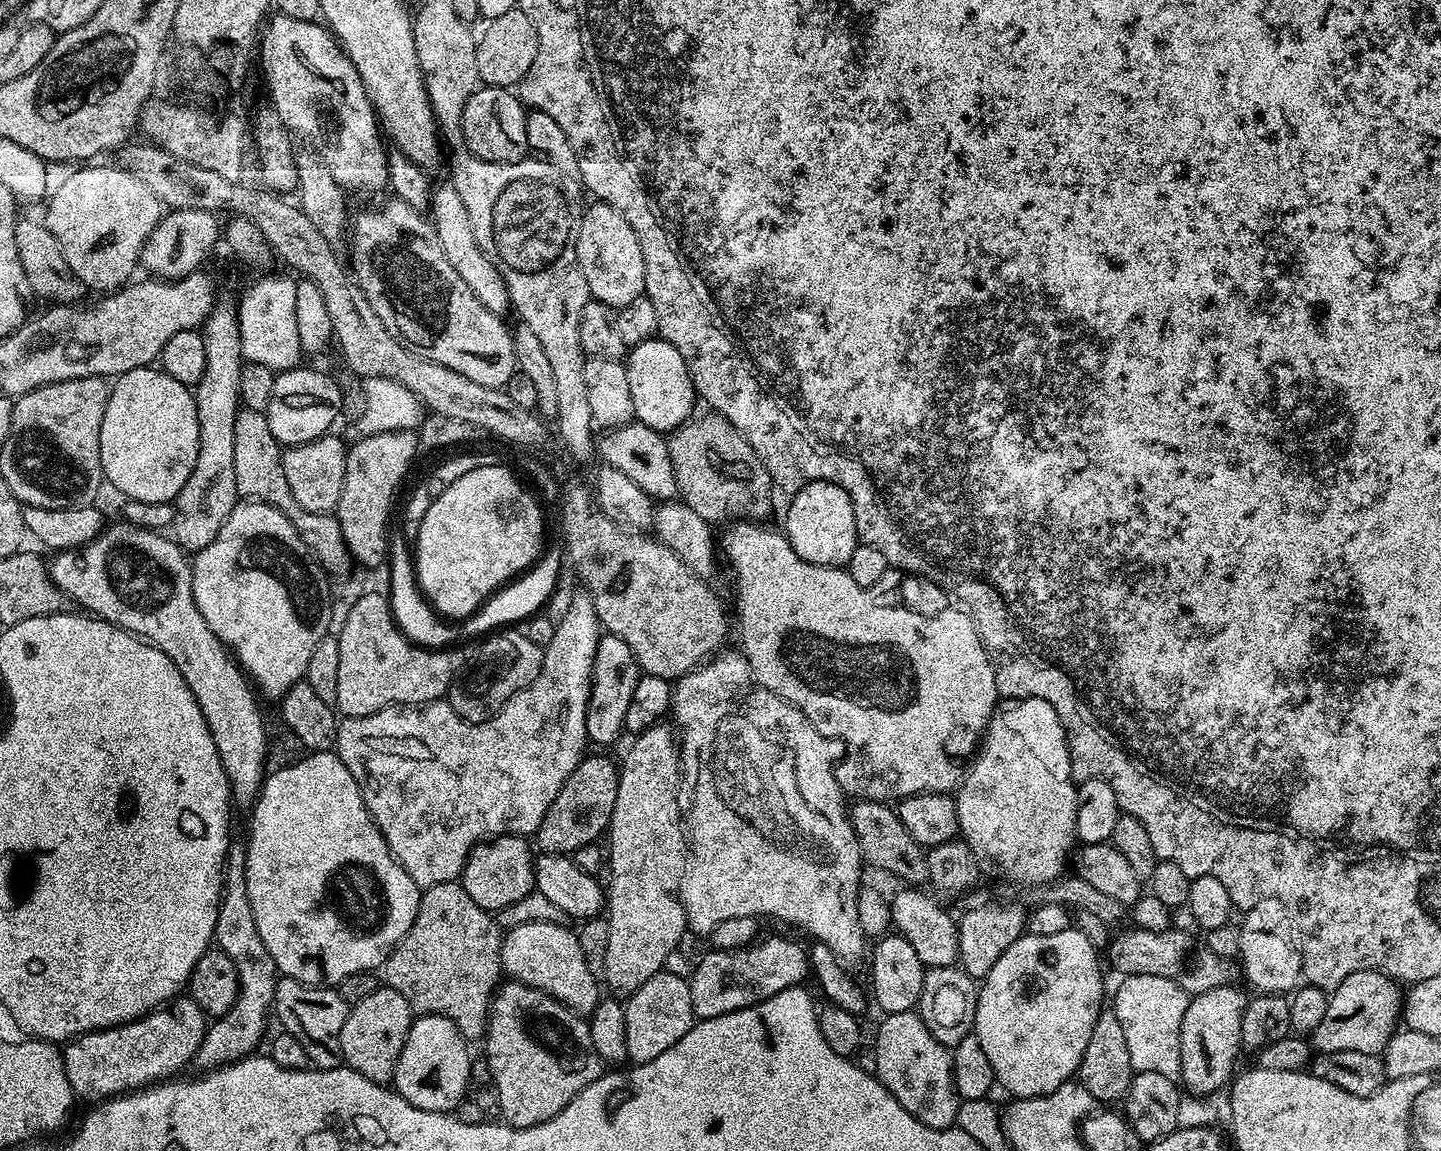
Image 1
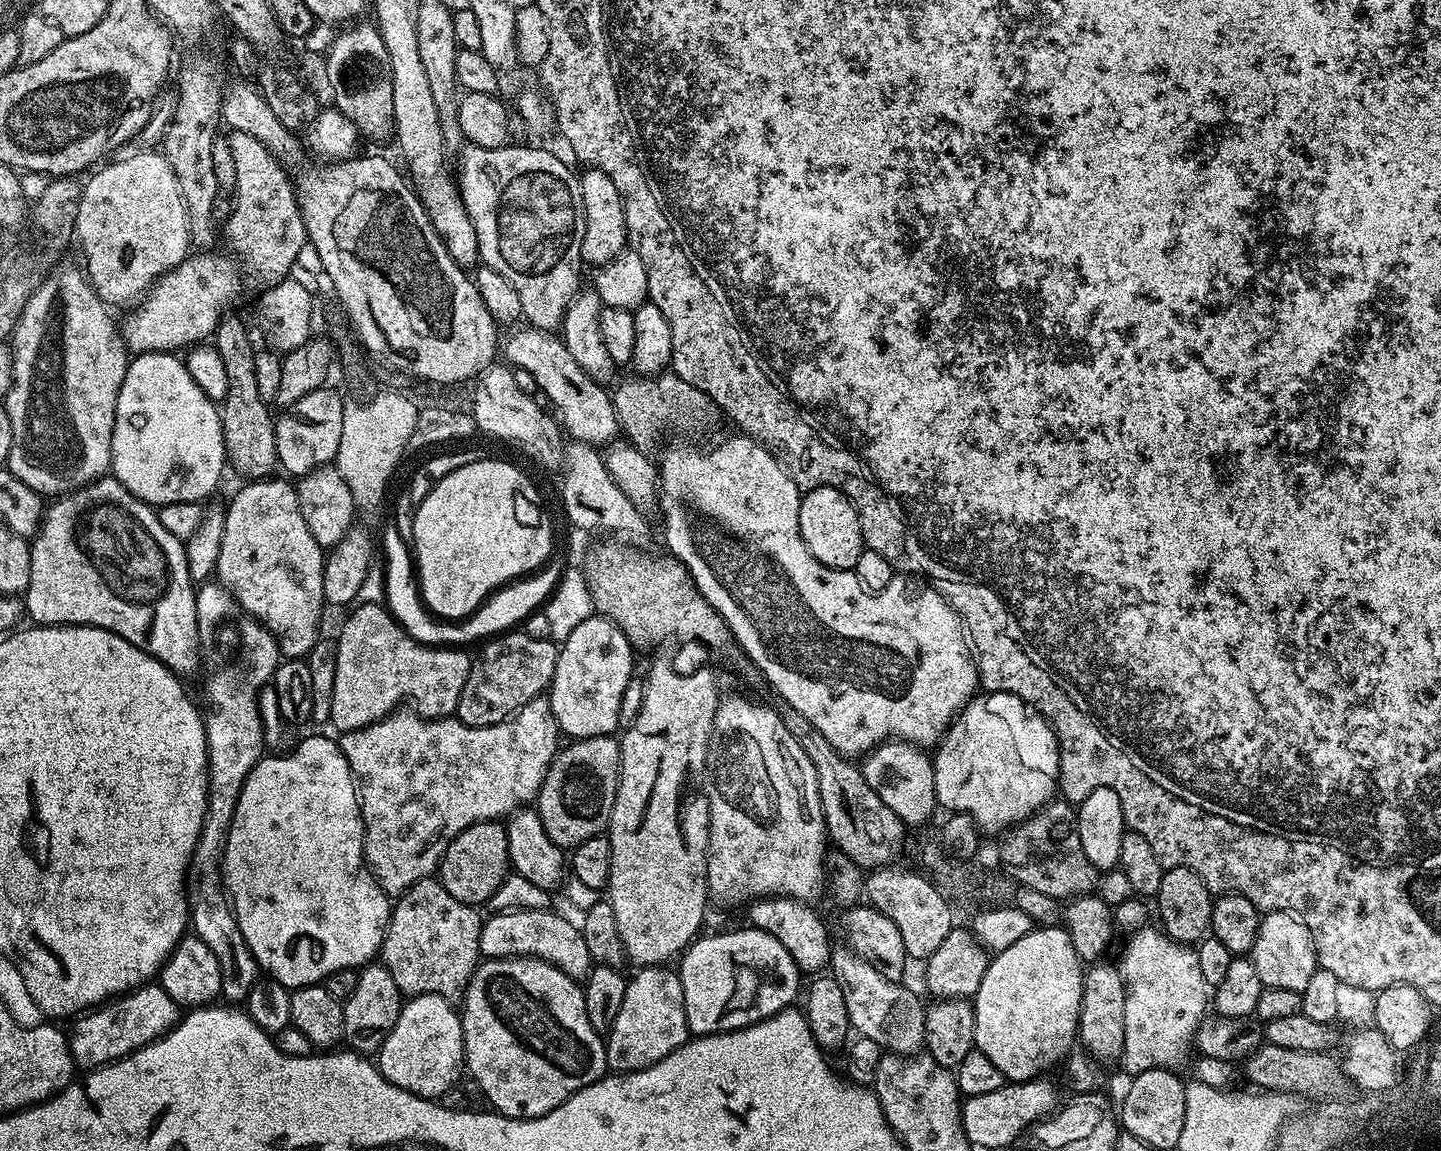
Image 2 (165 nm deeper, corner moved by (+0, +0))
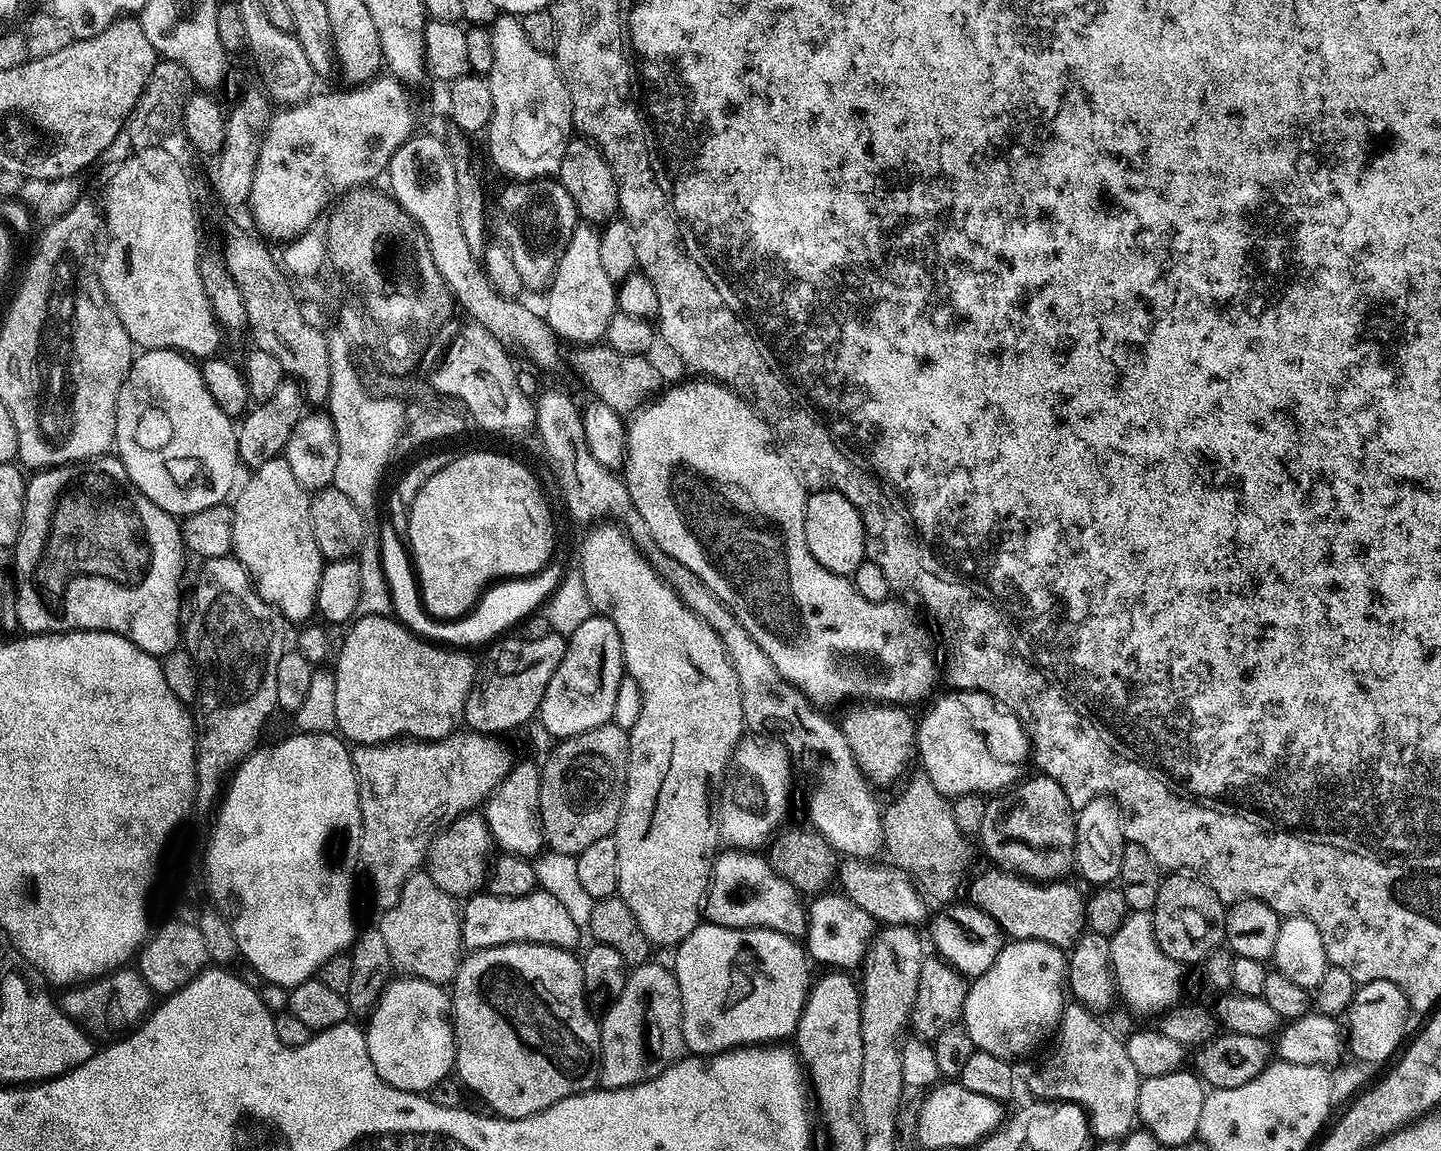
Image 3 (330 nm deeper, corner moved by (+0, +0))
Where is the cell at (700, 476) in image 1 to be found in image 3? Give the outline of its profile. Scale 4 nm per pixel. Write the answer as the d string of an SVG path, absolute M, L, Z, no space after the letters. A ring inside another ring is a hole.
M606 342L582 344L572 350L568 364L573 374L593 392L591 395L595 399L610 406L610 410L621 414L635 413L657 391L655 388L660 384L660 372L651 364L648 356L618 354L618 350Z

